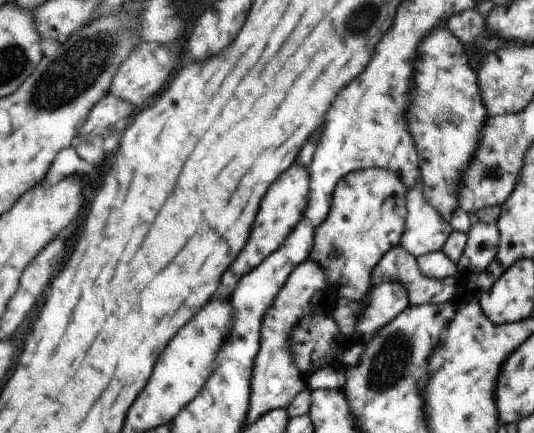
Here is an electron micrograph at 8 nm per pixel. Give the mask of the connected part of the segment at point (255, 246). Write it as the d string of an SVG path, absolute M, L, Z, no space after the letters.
M297 161L279 177L275 179L273 185L269 185L269 189L265 191L255 223L251 227L251 235L247 239L247 243L243 245L243 249L239 251L237 259L229 265L229 269L223 273L221 283L215 291L215 295L219 299L227 299L231 295L231 291L235 289L235 283L241 279L241 275L245 275L247 271L251 271L253 267L257 267L270 253L273 253L283 240L289 235L289 232L304 217L305 206L308 200L308 169L303 165L299 165Z

